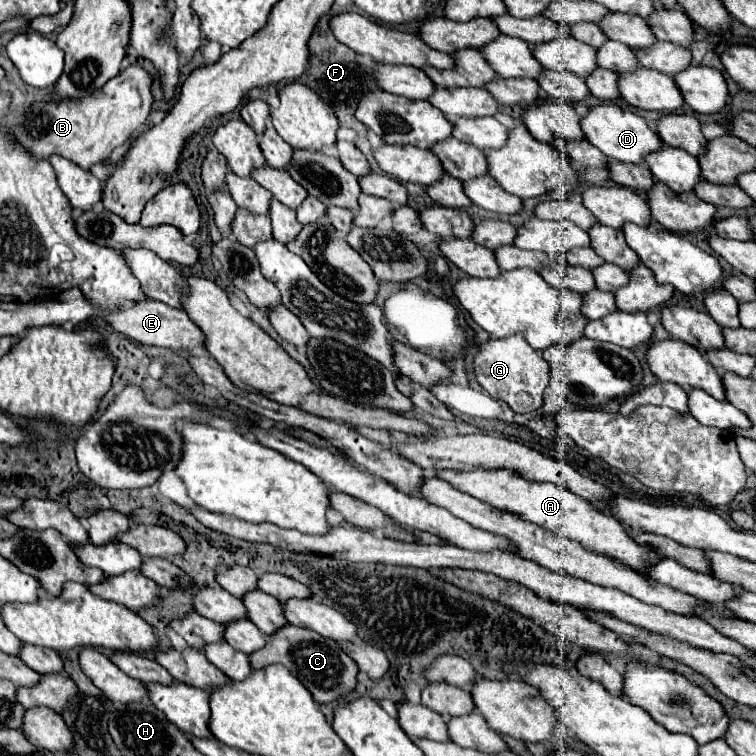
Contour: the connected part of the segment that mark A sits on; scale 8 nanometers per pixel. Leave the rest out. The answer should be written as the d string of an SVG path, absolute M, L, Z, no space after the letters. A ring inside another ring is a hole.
M442 468L442 470L436 470L434 474L440 480L450 482L454 488L478 498L484 504L490 504L492 508L496 508L500 512L518 514L522 520L534 522L540 528L544 528L556 536L566 536L566 538L582 544L586 550L612 556L614 560L620 560L622 564L630 566L632 570L642 572L648 564L652 564L652 560L660 558L660 556L656 556L656 552L652 552L652 548L644 548L644 546L636 544L624 532L624 528L620 528L620 524L616 524L616 520L612 520L612 516L596 512L596 508L592 508L584 498L564 490L558 484L528 480L510 468L470 470L470 472Z

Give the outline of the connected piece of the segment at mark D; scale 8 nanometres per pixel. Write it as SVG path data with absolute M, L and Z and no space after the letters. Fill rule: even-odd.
M602 104L602 106L592 108L588 116L582 118L582 130L590 144L594 144L602 154L618 162L644 164L646 156L658 152L664 146L660 136L654 130L650 130L644 118L640 118L628 108L620 108L618 104Z

